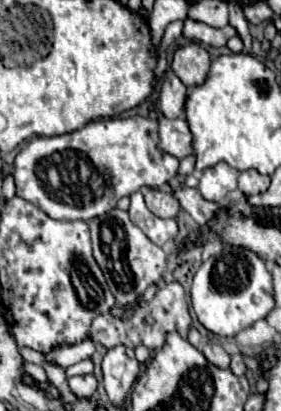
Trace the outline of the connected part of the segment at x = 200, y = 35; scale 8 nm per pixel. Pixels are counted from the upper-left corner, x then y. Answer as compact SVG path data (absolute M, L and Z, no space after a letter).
M185 19L183 35L189 37L189 39L195 39L195 41L213 45L213 47L223 47L233 35L237 35L237 31L231 25L227 25L223 29L215 29L215 27L209 27L205 23L197 23L197 21Z

